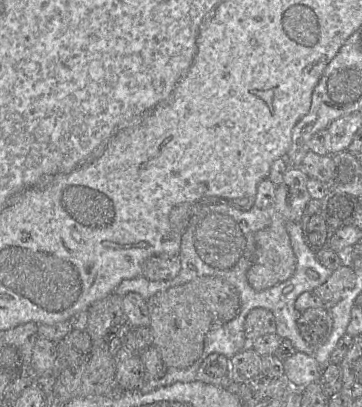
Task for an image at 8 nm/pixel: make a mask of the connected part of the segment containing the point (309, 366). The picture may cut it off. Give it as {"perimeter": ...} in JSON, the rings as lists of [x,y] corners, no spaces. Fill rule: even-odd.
{"perimeter":[[[296,352],[283,361],[284,378],[297,389],[319,382],[324,365],[320,365],[312,355]]]}

